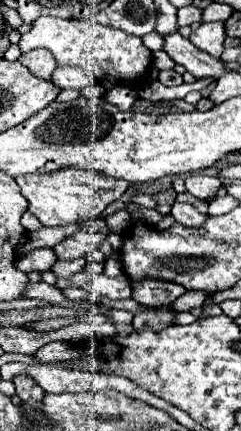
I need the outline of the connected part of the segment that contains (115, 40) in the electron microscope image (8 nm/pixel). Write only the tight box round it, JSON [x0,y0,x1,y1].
[20,17,152,87]

